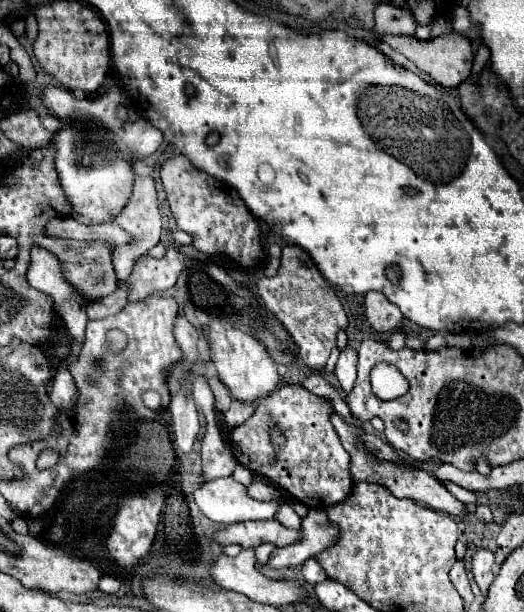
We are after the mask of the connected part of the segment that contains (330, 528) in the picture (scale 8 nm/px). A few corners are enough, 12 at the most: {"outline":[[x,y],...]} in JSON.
{"outline":[[324,509],[302,517],[298,543],[276,549],[268,567],[298,567],[338,543]]}

